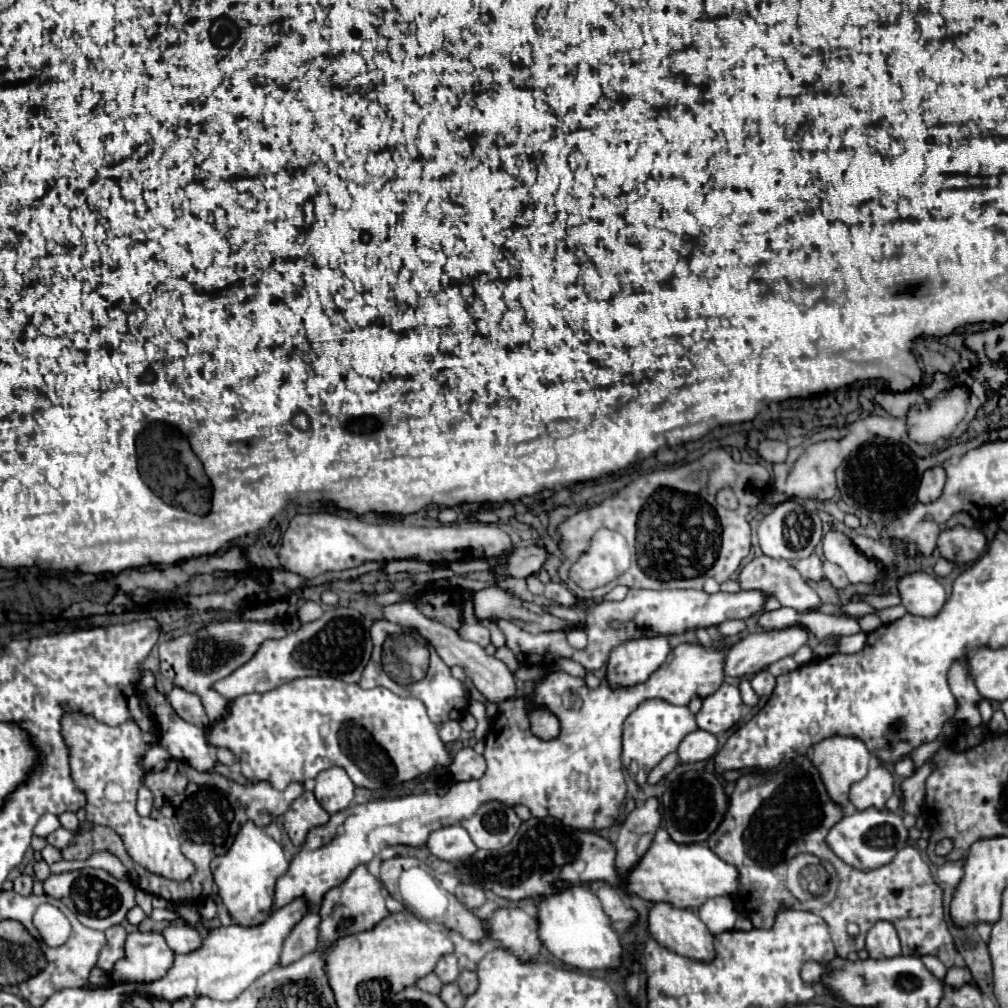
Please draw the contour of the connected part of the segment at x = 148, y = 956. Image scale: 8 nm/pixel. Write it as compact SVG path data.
M130 932L126 938L126 954L116 962L112 980L138 980L150 982L166 974L174 958L174 952L164 942L162 934Z

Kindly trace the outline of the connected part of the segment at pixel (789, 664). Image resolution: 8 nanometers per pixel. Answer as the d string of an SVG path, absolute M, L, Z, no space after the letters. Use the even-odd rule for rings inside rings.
M786 656L786 658L782 658L782 660L778 660L778 662L774 662L774 664L768 666L768 670L770 670L774 676L788 674L788 672L792 672L794 668L798 668L798 664L796 664L796 660L794 660L792 656Z

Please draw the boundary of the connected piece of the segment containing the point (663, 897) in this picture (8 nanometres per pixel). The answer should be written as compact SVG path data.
M658 828L650 850L626 878L626 892L648 902L670 902L678 908L700 908L716 896L732 896L738 892L738 868L726 864L706 844L676 844L664 828Z

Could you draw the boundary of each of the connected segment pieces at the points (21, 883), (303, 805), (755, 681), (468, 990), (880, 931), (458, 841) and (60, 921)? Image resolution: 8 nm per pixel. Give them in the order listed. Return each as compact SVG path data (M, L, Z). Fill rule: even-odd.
M22 874L22 876L18 876L18 878L14 880L14 892L22 894L22 896L30 896L30 894L32 894L32 884L34 884L32 876Z
M304 792L296 798L284 814L284 830L288 832L294 846L302 846L312 828L322 826L330 820L328 812L318 804L314 792Z
M762 670L762 672L758 672L750 682L752 682L752 688L756 690L756 694L758 694L758 696L768 698L768 696L774 692L776 678L774 678L768 670Z
M462 970L462 972L460 972L460 976L458 976L458 980L456 980L456 984L460 986L460 990L462 990L462 994L464 994L464 996L474 994L474 990L478 988L478 978L476 978L476 972Z
M886 920L874 924L866 936L866 950L872 958L894 958L900 954L900 940L894 926Z
M460 824L434 830L430 834L426 846L434 856L438 856L440 860L446 860L446 862L468 860L478 850L476 844L472 842L470 834Z
M40 904L34 914L34 926L48 946L62 946L70 936L70 920L52 904Z

